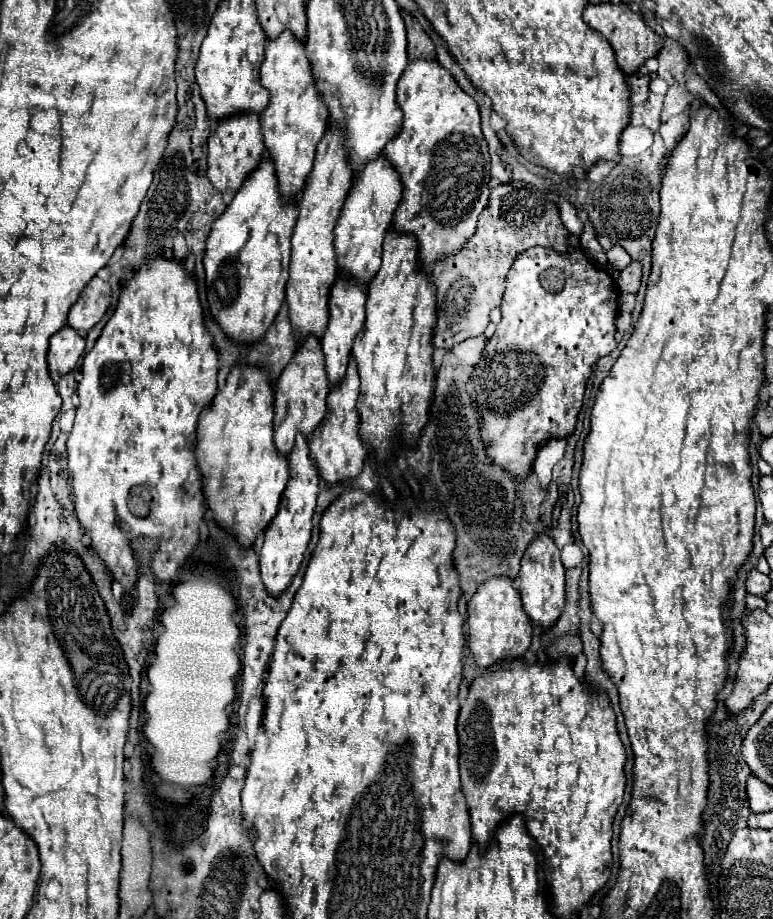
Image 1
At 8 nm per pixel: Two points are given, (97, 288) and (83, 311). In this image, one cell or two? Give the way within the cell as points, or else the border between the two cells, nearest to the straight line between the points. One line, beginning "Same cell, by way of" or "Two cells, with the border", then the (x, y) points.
Same cell, by way of (90, 303)

